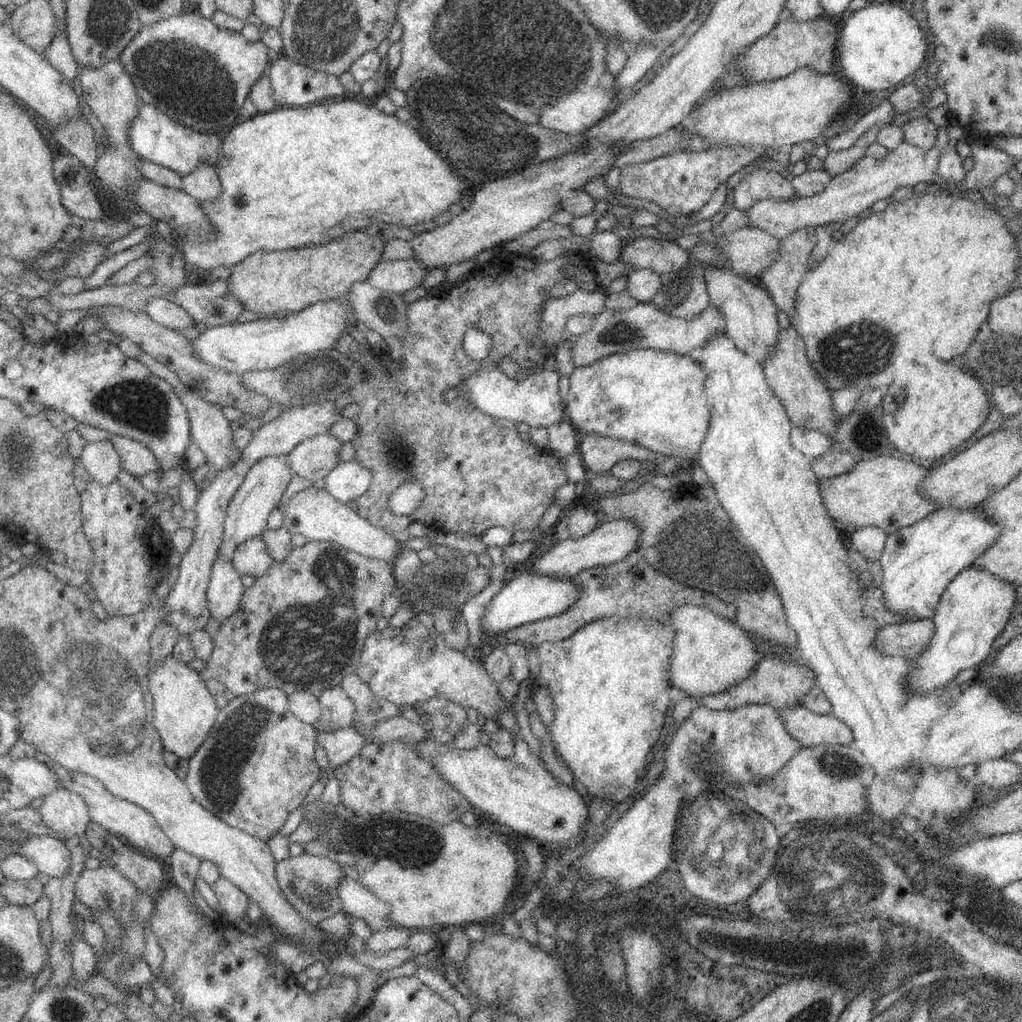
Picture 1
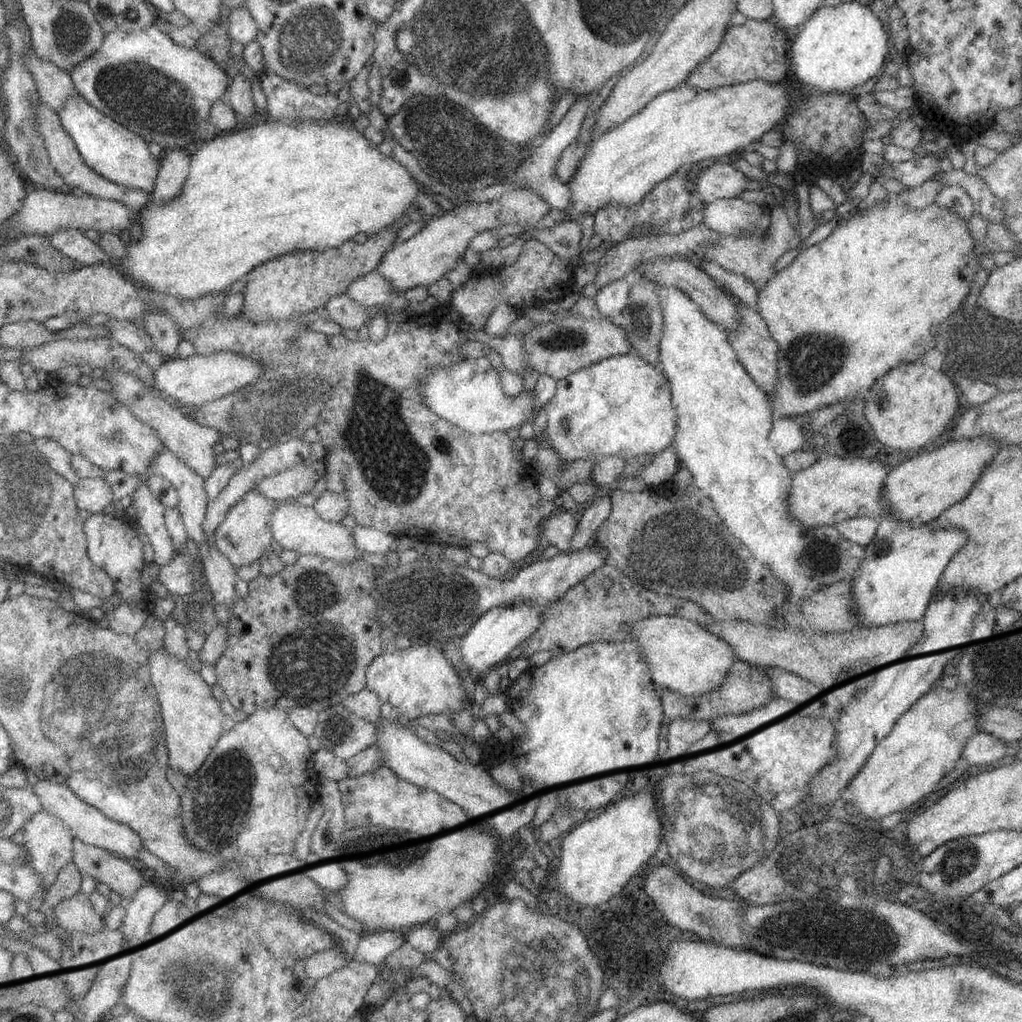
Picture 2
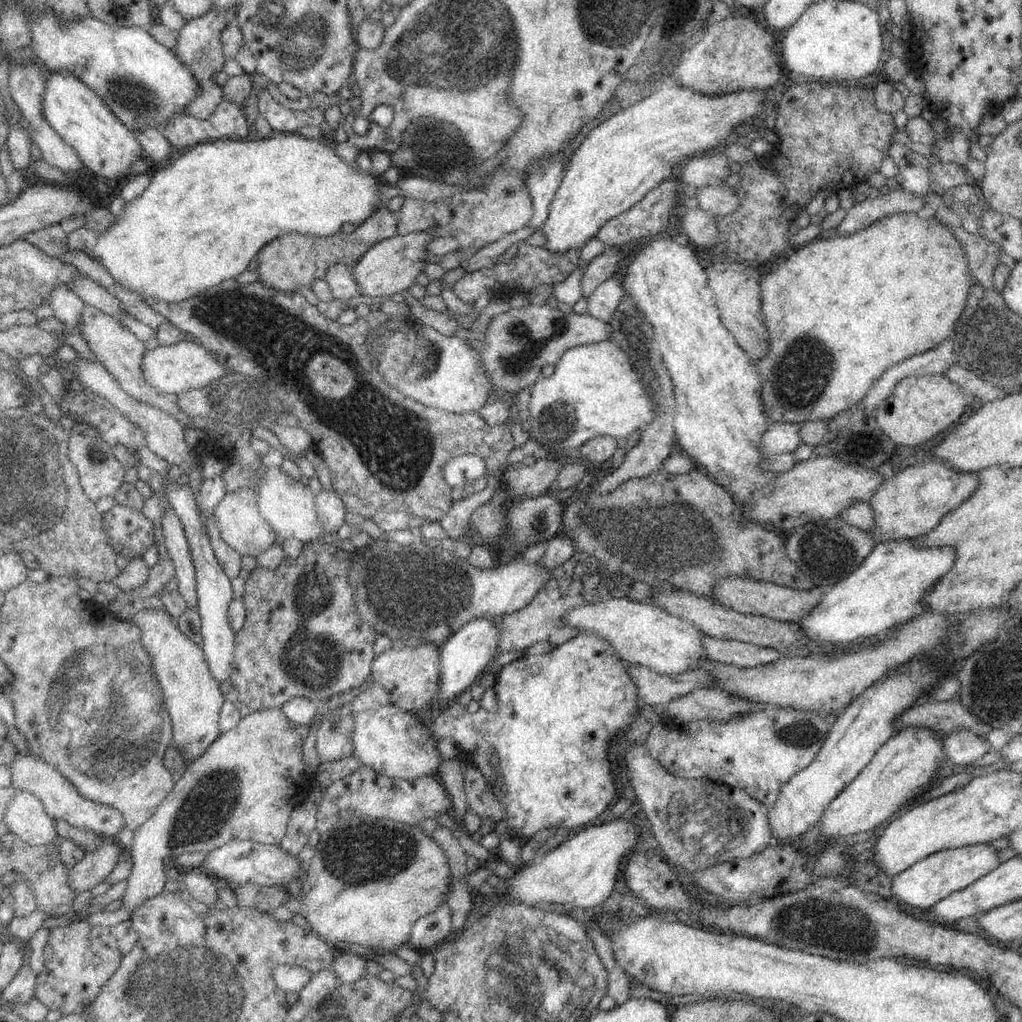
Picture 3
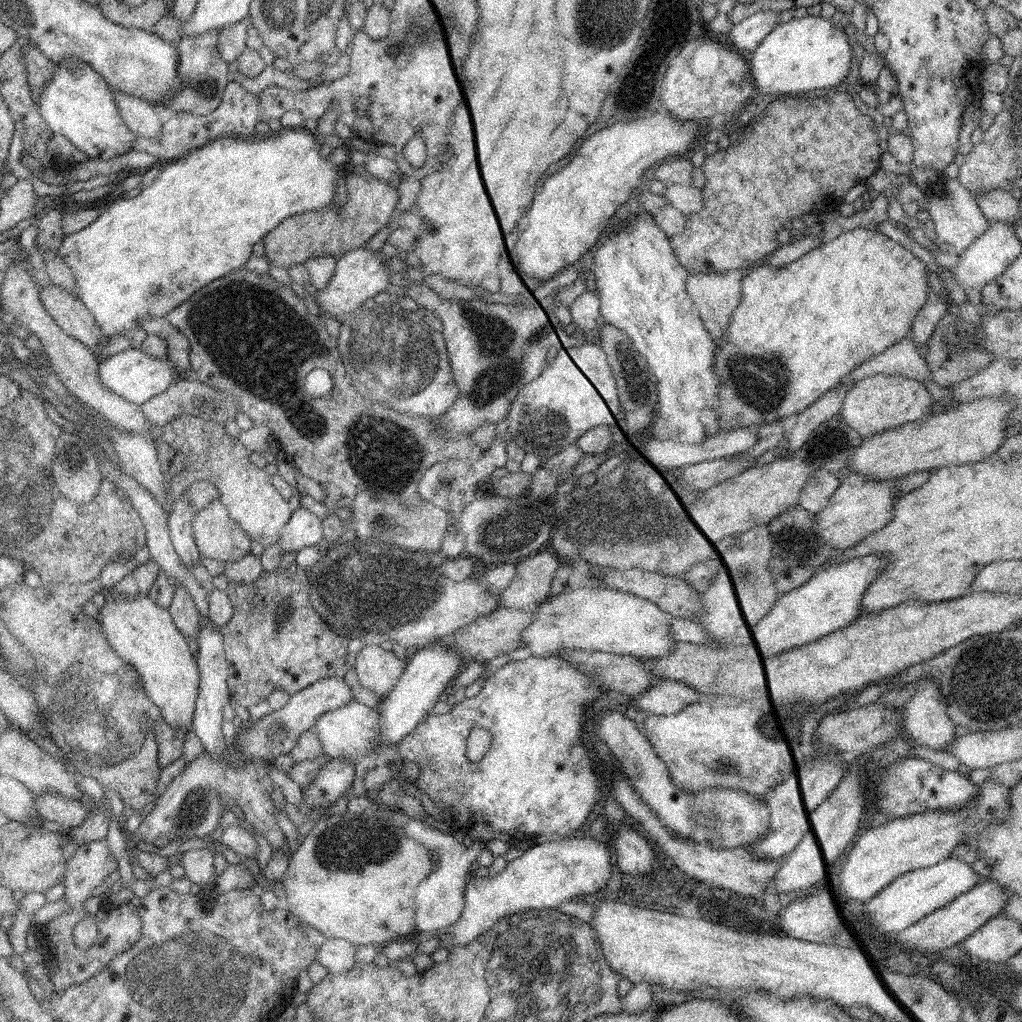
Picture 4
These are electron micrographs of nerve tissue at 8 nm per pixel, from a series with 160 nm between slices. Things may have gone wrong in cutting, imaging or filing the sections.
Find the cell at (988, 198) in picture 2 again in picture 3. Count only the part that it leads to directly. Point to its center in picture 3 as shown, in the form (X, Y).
(943, 175)

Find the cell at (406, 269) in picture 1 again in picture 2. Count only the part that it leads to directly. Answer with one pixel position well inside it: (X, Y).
(371, 290)

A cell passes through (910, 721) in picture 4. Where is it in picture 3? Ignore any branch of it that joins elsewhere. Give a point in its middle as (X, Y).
(964, 748)

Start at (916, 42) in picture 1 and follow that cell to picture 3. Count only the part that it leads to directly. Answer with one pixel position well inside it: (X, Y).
(835, 41)

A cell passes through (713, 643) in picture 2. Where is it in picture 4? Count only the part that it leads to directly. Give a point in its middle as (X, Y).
(602, 620)

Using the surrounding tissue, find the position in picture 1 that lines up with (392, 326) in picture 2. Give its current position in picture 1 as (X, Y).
(400, 311)

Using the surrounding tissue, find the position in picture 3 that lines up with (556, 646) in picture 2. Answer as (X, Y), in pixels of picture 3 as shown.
(554, 638)

